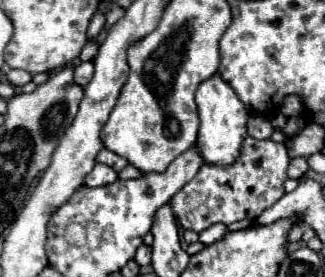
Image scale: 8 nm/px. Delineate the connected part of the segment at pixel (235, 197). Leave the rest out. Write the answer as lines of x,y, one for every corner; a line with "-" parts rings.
245,137
241,151
231,165
203,165
199,173
173,195
173,213
183,229
193,229
197,233
217,223
229,225
243,219
253,221
285,195
283,183
287,179
287,167
289,155
283,143

